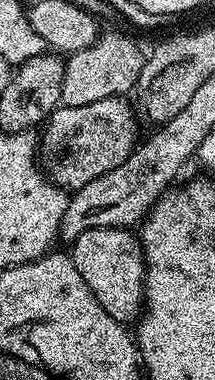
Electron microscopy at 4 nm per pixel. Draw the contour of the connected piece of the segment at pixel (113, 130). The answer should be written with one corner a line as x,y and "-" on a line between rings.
112,96
91,102
91,106
58,106
39,136
39,156
48,179
66,190
76,190
123,163
139,143
139,136
133,133
139,116
127,101
125,96

